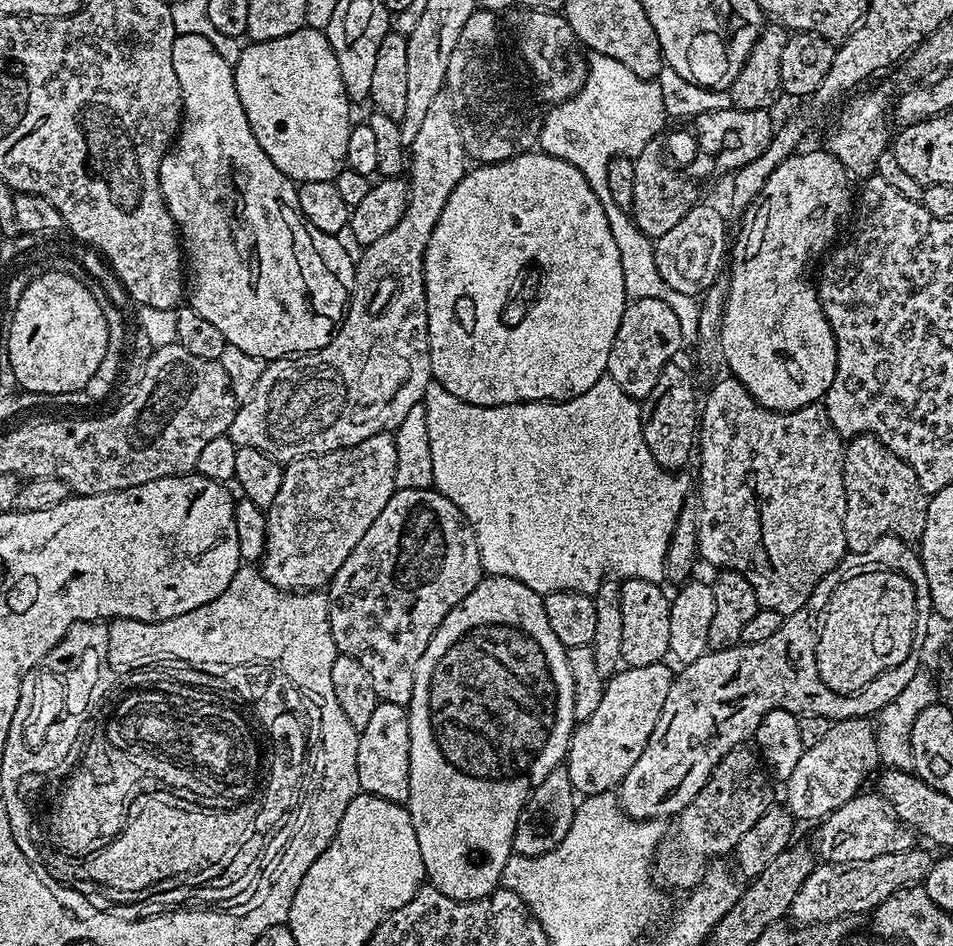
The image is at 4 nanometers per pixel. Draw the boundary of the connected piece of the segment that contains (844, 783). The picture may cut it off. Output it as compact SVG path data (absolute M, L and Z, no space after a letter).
M865 717L833 721L829 728L810 748L802 754L785 781L784 806L795 819L819 821L850 798L859 795L866 774L879 765L877 740L873 723Z

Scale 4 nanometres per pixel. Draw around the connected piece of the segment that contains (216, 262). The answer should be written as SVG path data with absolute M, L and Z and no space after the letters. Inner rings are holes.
M182 34L181 36L177 36L172 50L172 62L174 74L178 74L182 119L180 122L180 130L176 133L174 146L169 147L167 154L164 155L160 163L160 193L164 199L164 204L168 208L168 212L172 215L172 221L176 223L176 231L179 239L182 241L182 252L186 257L187 271L190 273L190 296L192 292L190 307L198 314L202 314L202 318L206 318L206 322L214 322L214 326L218 326L218 330L222 330L222 334L227 343L238 346L238 350L246 350L246 354L256 356L259 360L271 362L274 360L282 360L285 356L295 356L302 352L316 352L322 346L326 346L330 342L330 338L336 333L336 329L339 328L340 323L344 320L344 313L348 311L348 299L352 297L352 287L354 286L354 278L356 277L354 256L351 256L351 254L339 244L341 241L337 239L337 237L326 234L322 230L318 230L318 226L310 226L306 222L306 218L298 206L298 198L294 195L294 182L286 174L282 174L282 170L278 170L278 166L274 166L274 162L270 162L270 158L266 158L266 152L262 150L262 146L258 146L258 138L254 138L254 134L250 130L250 122L246 122L246 112L242 110L242 102L238 102L238 92L234 86L234 78L232 77L233 65L228 64L226 58L222 58L222 54L218 54L218 50L214 50L214 46L210 46L210 42L206 42L206 38L202 38L202 34Z

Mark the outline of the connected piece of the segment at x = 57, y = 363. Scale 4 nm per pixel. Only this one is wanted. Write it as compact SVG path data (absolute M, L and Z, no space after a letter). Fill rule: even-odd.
M41 271L40 276L34 277L22 291L10 314L12 321L8 324L6 351L20 387L41 398L68 396L71 392L83 393L86 382L94 378L94 372L106 355L108 338L106 319L103 318L98 302L90 294L87 283L83 279L72 277L70 273Z

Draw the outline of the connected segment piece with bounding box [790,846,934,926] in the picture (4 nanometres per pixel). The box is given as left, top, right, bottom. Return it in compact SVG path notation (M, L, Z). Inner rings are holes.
M913 846L907 852L891 852L890 854L878 854L878 858L870 858L866 862L857 864L826 864L821 863L813 867L812 873L802 882L800 889L792 899L790 916L796 920L795 923L800 926L810 924L828 924L831 920L844 920L848 916L856 916L859 912L864 914L871 913L894 890L907 888L909 884L920 884L924 876L932 868L934 856L933 853L923 852L919 846Z

